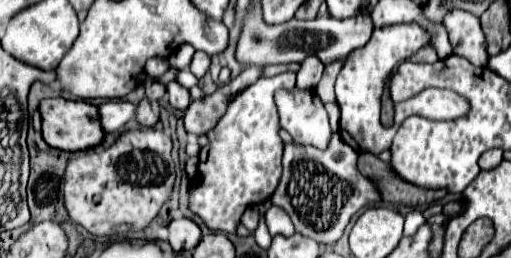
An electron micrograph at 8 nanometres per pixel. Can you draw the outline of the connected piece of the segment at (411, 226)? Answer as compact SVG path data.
M412 208L408 214L406 214L406 224L404 224L404 236L410 236L410 234L414 234L422 224L426 222L426 218L424 218L424 214L422 214L422 210L420 208Z

